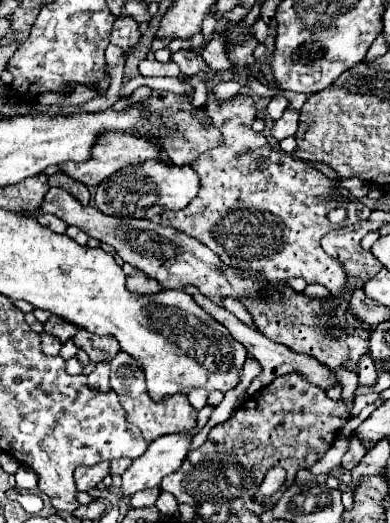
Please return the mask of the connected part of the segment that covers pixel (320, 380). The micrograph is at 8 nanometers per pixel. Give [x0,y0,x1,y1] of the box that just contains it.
[187,288,339,396]

